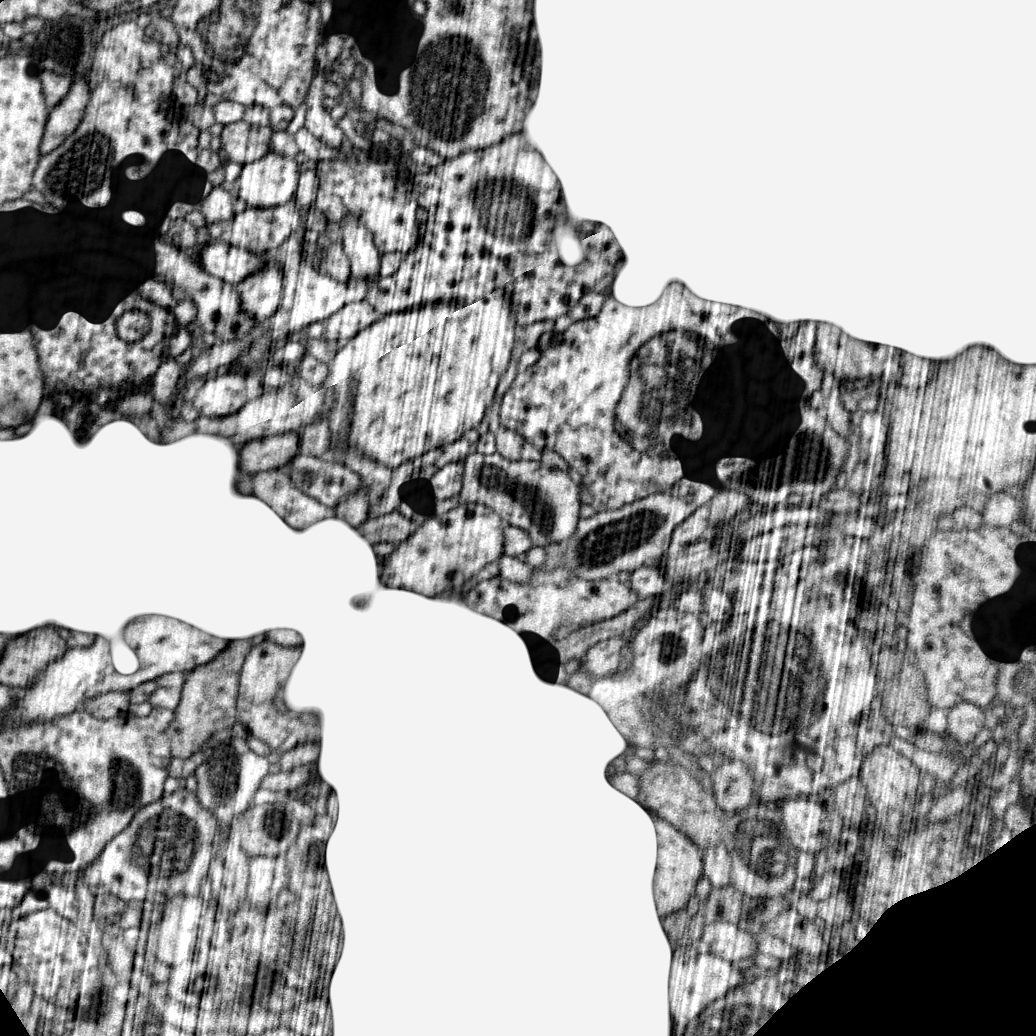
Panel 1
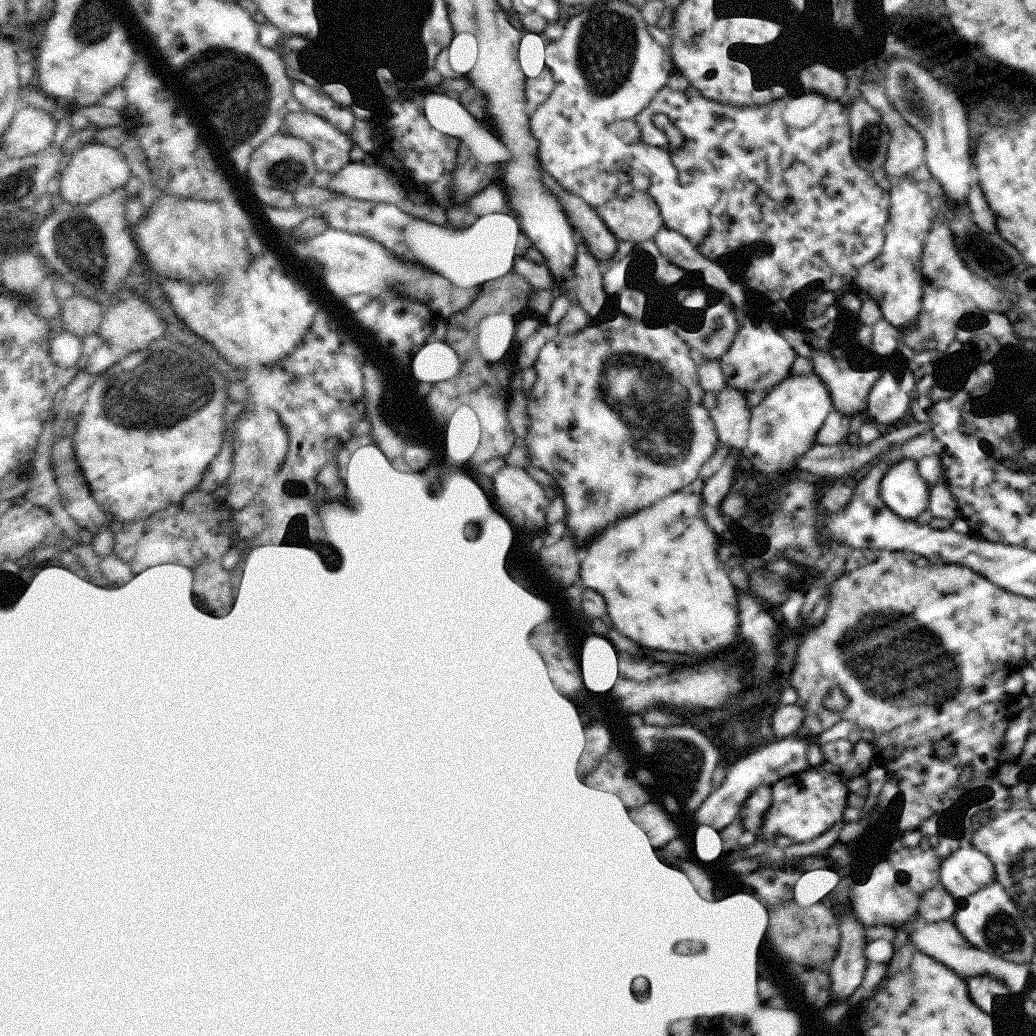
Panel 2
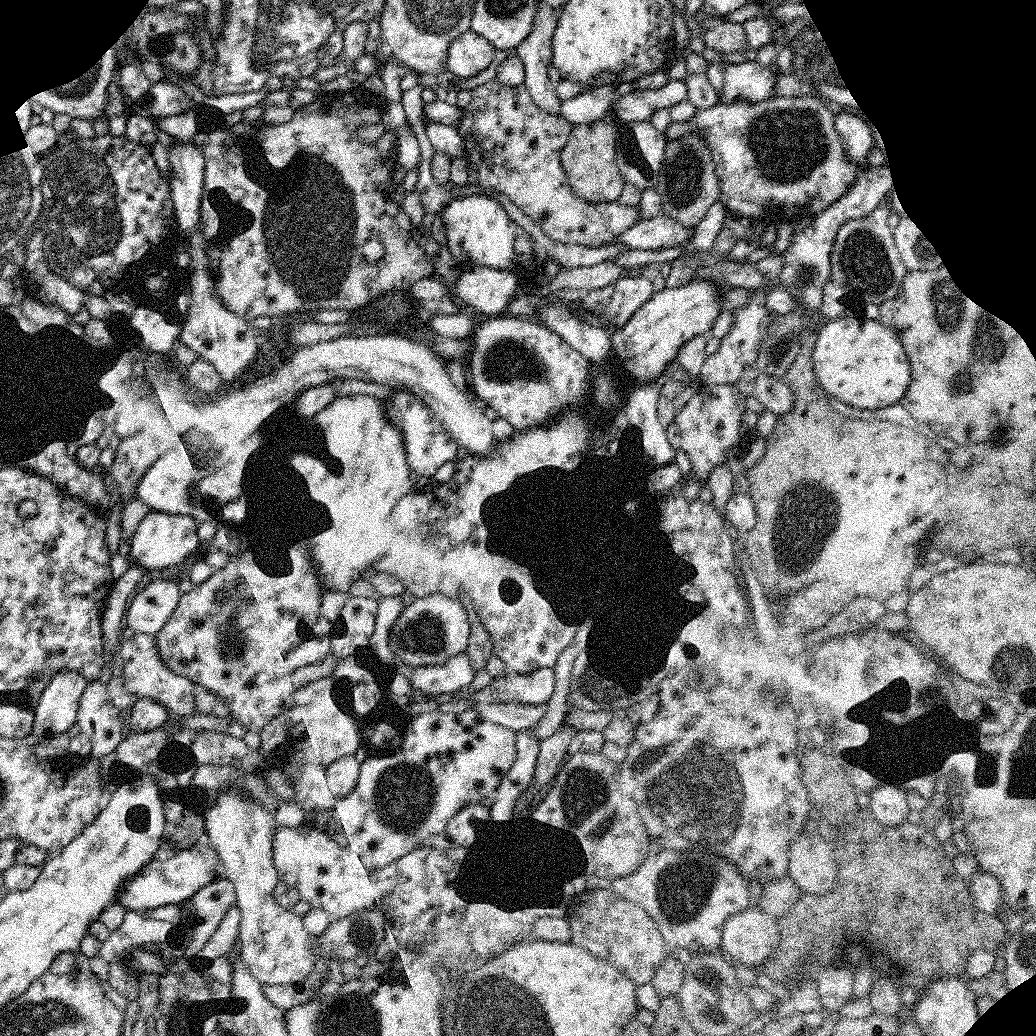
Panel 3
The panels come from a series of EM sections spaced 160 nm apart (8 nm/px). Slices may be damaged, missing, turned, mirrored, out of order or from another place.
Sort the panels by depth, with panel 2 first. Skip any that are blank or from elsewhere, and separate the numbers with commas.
2, 3, 1

